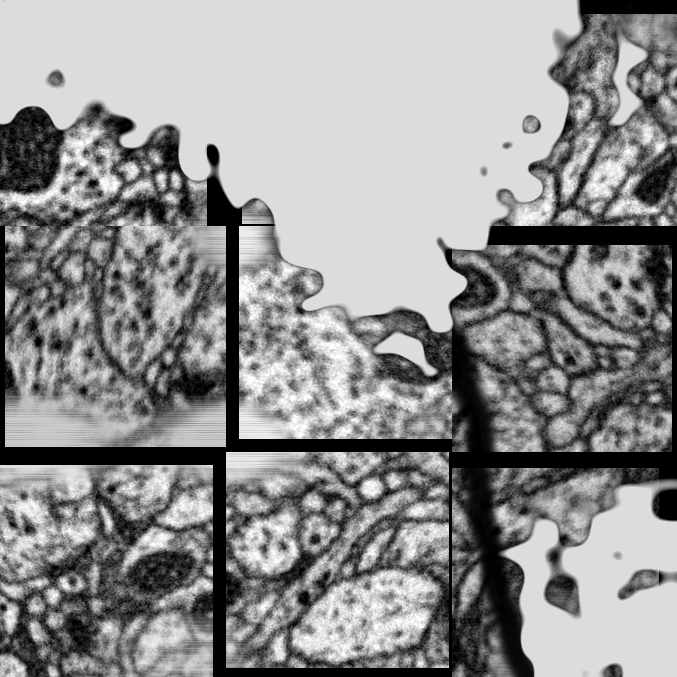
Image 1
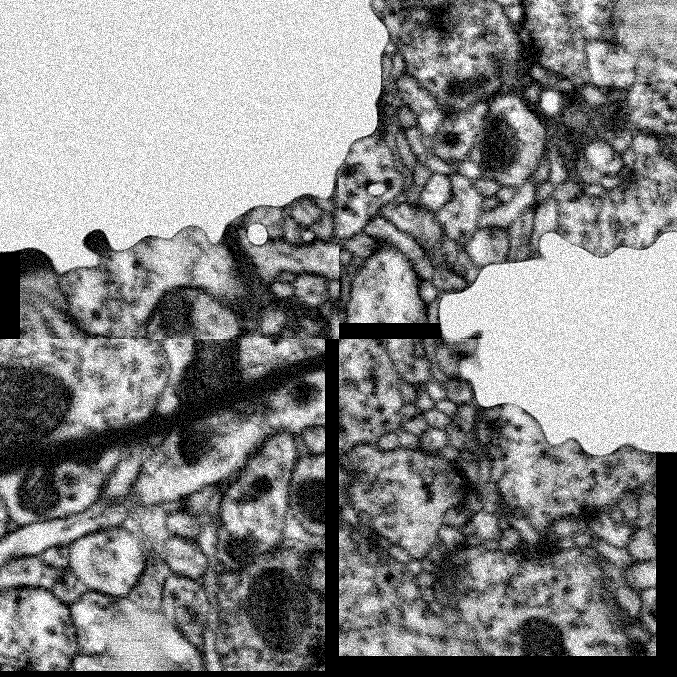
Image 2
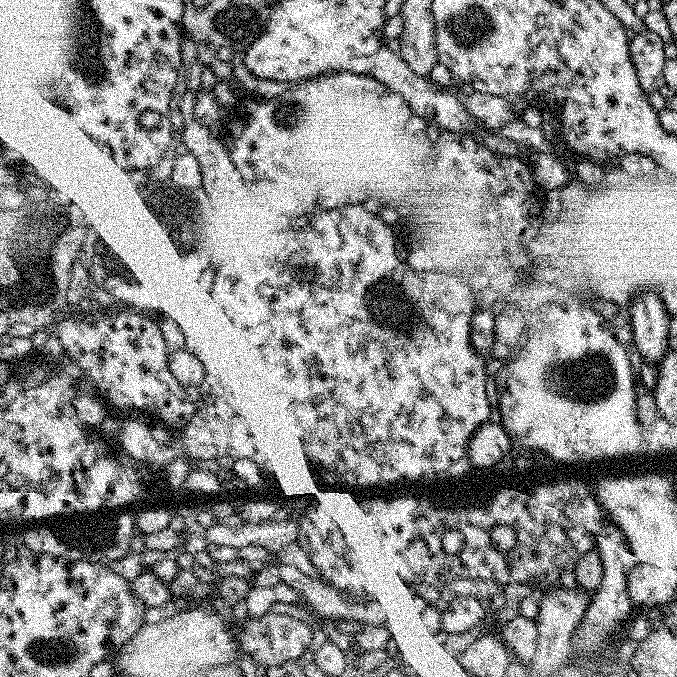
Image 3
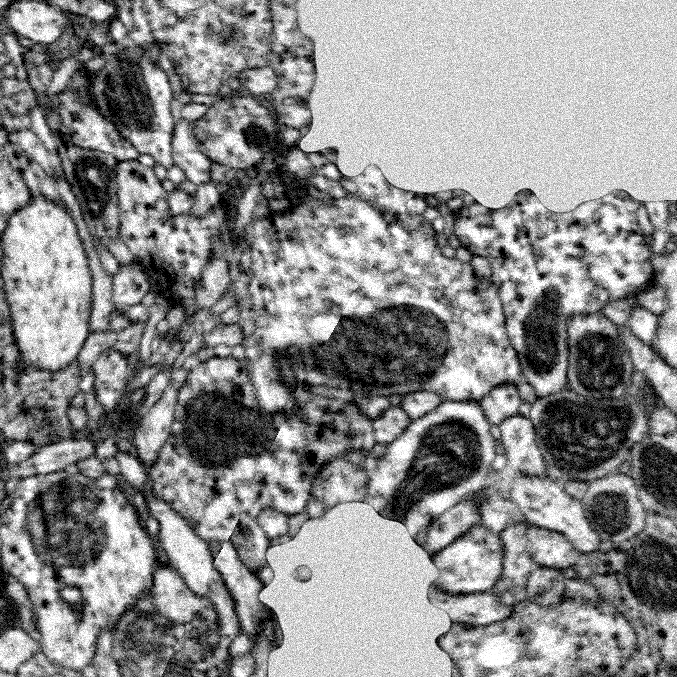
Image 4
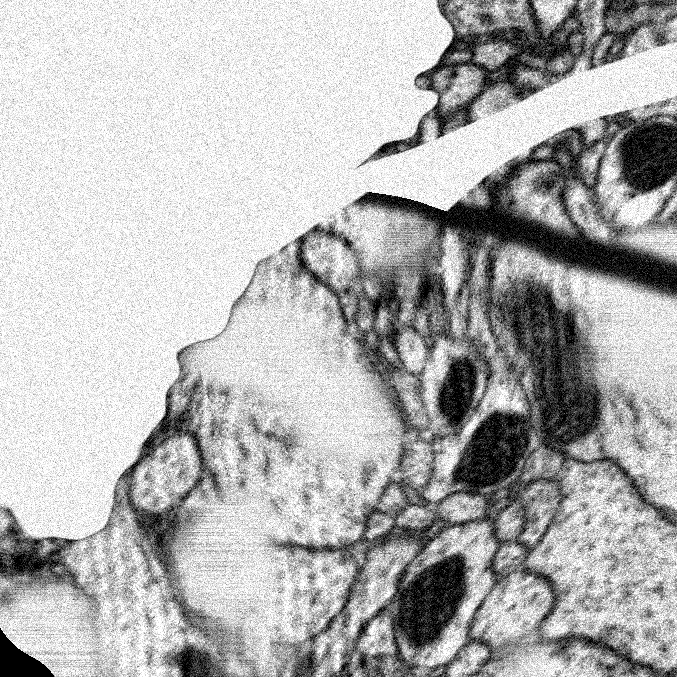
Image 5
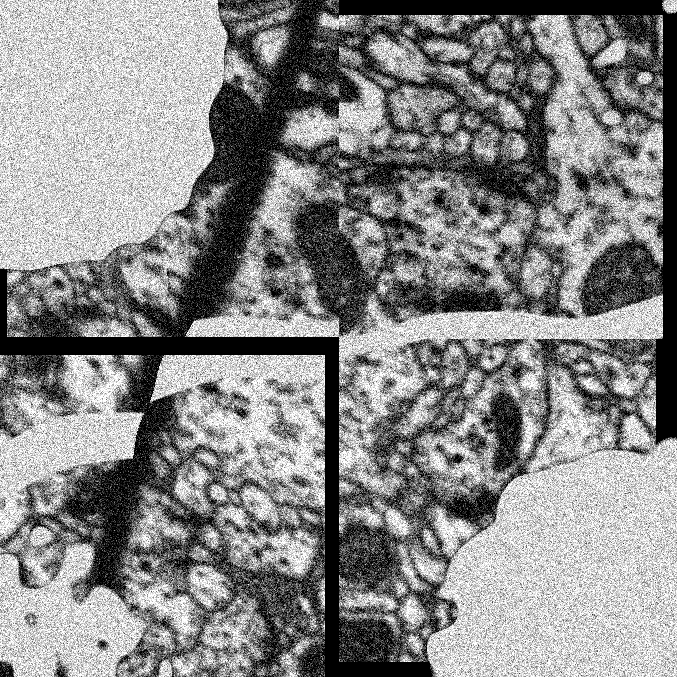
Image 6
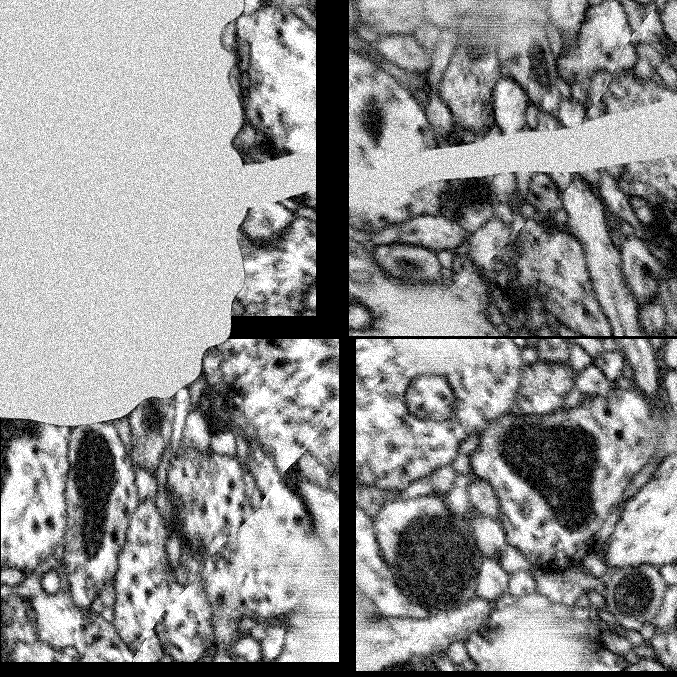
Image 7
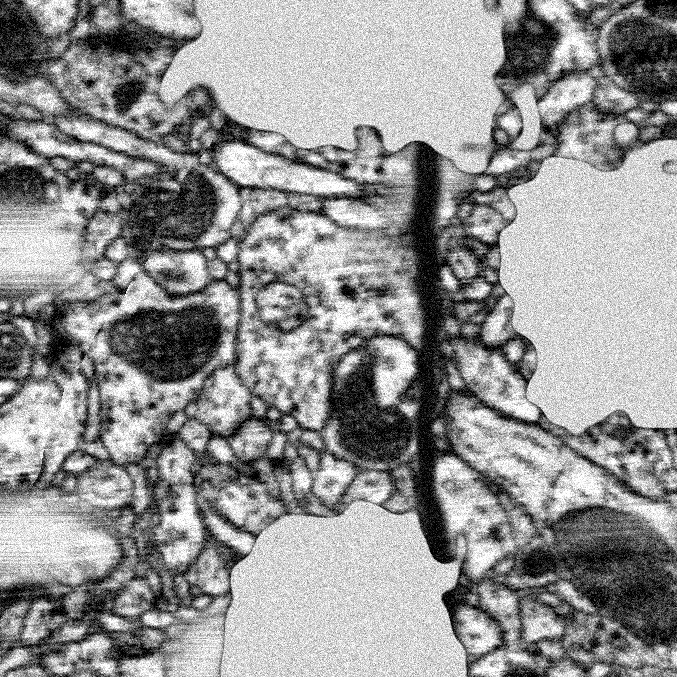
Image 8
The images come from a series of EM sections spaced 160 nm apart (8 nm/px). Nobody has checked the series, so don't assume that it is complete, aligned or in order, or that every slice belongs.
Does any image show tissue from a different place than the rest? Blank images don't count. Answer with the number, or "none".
5

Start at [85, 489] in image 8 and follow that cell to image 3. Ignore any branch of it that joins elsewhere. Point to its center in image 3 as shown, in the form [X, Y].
[418, 46]

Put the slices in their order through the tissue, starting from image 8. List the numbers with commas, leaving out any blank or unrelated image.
8, 7, 3, 6, 2, 1, 4

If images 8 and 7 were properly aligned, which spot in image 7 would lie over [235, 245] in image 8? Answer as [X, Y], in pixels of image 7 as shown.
[426, 469]

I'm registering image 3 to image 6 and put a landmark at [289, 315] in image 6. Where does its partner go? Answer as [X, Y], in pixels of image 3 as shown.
[335, 350]

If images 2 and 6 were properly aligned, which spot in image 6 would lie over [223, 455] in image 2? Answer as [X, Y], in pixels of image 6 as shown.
[252, 37]

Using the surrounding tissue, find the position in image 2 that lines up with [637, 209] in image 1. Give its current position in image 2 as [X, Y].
[69, 652]

